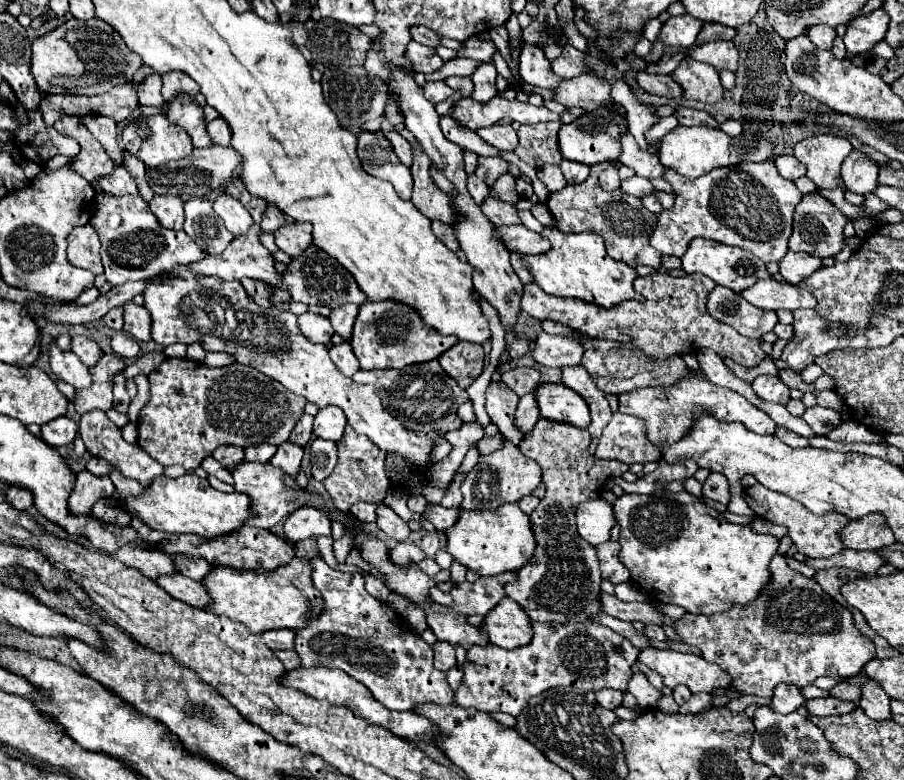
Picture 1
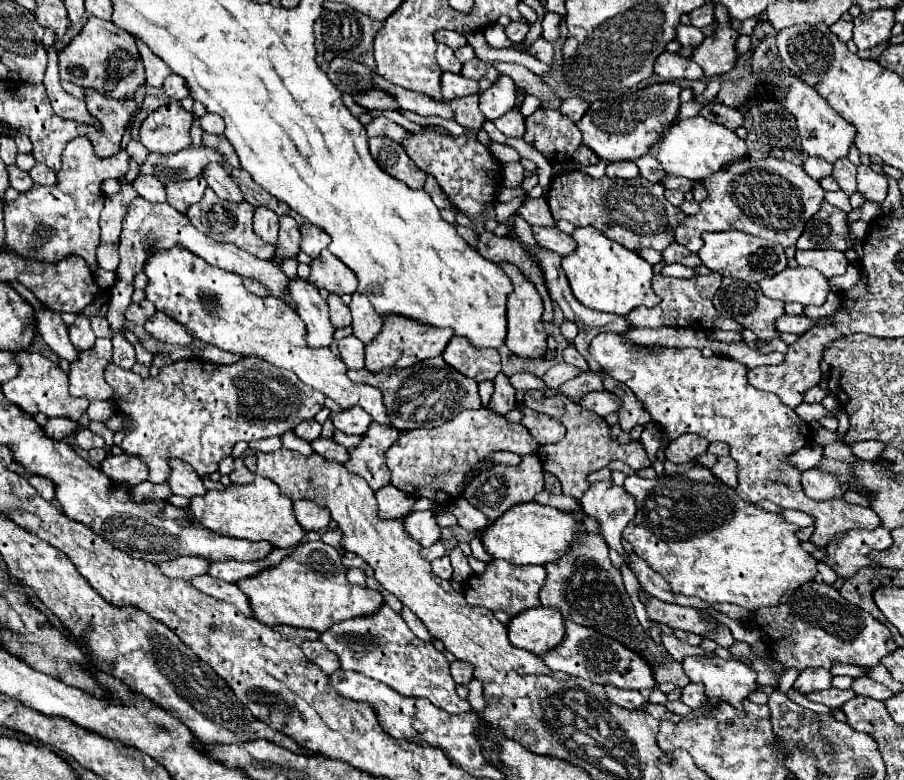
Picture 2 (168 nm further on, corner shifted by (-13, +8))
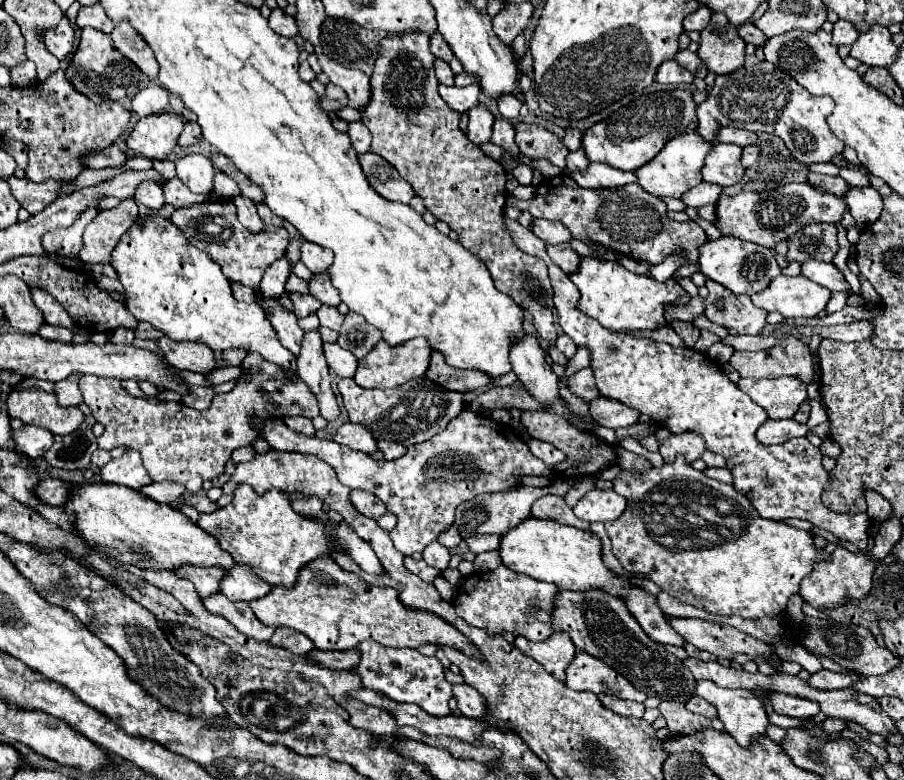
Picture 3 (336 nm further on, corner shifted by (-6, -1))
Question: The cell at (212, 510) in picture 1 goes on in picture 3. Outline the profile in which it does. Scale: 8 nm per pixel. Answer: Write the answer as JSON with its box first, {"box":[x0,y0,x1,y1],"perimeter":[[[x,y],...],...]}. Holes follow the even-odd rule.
{"box":[198,485,384,589],"perimeter":[[[240,485],[230,505],[208,515],[202,513],[198,525],[216,537],[218,545],[232,555],[236,565],[248,565],[256,577],[270,583],[272,587],[282,585],[292,589],[304,565],[318,557],[332,555],[334,551],[346,553],[362,571],[370,575],[384,575],[384,569],[372,547],[344,521],[338,523],[336,531],[330,531],[328,521],[322,523],[316,517],[300,517],[282,491],[258,495],[254,489],[250,489],[250,485]]]}

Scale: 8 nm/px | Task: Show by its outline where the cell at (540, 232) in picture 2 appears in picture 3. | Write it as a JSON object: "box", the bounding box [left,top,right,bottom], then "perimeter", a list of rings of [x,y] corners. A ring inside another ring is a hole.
{"box":[546,243,580,273],"perimeter":[[[560,243],[560,245],[548,245],[546,247],[550,259],[564,271],[564,273],[576,273],[578,265],[580,265],[580,255],[568,245],[568,243]]]}

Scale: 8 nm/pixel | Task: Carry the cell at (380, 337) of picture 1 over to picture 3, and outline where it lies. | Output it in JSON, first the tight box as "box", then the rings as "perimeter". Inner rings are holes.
{"box":[354,339,432,391],"perimeter":[[[412,339],[412,341],[408,341],[404,345],[396,345],[396,347],[388,345],[386,341],[380,341],[364,359],[358,361],[354,381],[356,381],[356,385],[360,385],[364,389],[382,389],[382,391],[396,389],[396,387],[404,385],[406,381],[422,377],[426,373],[430,353],[432,353],[430,345],[424,339]]]}

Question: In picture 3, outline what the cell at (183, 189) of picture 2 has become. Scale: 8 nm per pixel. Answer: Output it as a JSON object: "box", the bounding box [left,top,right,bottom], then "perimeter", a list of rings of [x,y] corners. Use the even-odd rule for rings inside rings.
{"box":[162,177,206,207],"perimeter":[[[178,177],[176,179],[170,179],[162,185],[164,189],[164,195],[166,195],[166,203],[174,205],[174,207],[192,207],[196,203],[202,203],[206,201],[206,195],[196,195],[192,193]]]}

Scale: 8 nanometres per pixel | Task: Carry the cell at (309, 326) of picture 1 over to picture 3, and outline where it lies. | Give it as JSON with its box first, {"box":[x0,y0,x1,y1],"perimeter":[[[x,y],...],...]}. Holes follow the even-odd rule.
{"box":[316,305,344,331],"perimeter":[[[322,305],[318,311],[316,311],[318,319],[320,319],[320,325],[332,329],[332,331],[338,331],[342,327],[342,321],[344,317],[338,313],[336,307],[330,307],[330,305]]]}

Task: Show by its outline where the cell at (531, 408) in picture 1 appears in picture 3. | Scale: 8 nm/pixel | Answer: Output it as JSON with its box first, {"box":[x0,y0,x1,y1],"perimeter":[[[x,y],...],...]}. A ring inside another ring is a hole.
{"box":[568,367,600,401],"perimeter":[[[590,367],[574,373],[574,375],[568,379],[568,387],[570,387],[576,395],[580,395],[582,399],[586,399],[586,401],[594,401],[594,399],[600,397]]]}

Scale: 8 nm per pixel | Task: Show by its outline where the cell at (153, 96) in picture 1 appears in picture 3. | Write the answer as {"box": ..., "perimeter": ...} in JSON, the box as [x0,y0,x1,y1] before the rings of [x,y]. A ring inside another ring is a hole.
{"box":[110,21,158,79],"perimeter":[[[122,21],[120,25],[116,25],[110,37],[114,41],[114,47],[130,61],[134,61],[148,79],[158,77],[158,65],[152,57],[150,45],[140,37],[140,33],[136,33],[136,29],[128,25],[128,21]]]}

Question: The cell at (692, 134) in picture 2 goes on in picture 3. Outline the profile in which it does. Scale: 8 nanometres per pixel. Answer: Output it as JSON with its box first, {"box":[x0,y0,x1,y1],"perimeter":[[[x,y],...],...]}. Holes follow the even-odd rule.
{"box":[636,133,712,199],"perimeter":[[[684,133],[680,137],[674,137],[672,141],[666,143],[664,151],[660,151],[648,165],[636,169],[636,177],[638,177],[636,183],[656,197],[680,199],[688,189],[696,187],[702,181],[700,169],[702,169],[704,157],[710,153],[710,149],[712,149],[712,145],[706,143],[698,133]]]}

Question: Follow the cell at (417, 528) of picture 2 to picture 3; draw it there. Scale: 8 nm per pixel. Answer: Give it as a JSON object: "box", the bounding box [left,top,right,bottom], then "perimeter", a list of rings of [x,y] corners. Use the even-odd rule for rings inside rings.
{"box":[424,541,450,573],"perimeter":[[[434,541],[434,543],[428,545],[428,549],[424,549],[424,561],[430,567],[438,569],[440,573],[444,573],[446,567],[448,567],[448,561],[450,561],[450,553],[448,553],[448,549],[444,545]]]}

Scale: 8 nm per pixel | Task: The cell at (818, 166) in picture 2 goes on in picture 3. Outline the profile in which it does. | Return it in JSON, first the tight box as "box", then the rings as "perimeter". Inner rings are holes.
{"box":[808,173,852,197],"perimeter":[[[810,173],[810,175],[808,175],[808,183],[810,183],[810,185],[818,185],[820,189],[824,189],[826,193],[832,193],[832,195],[836,195],[836,197],[846,197],[846,193],[852,189],[852,185],[848,185],[840,175],[830,177],[830,175]]]}

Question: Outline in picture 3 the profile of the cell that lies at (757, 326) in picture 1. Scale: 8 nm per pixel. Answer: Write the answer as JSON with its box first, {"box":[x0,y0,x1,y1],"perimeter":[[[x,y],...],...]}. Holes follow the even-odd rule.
{"box":[704,281,766,335],"perimeter":[[[706,281],[706,287],[710,293],[704,301],[704,315],[712,323],[744,335],[758,335],[766,325],[766,311],[754,307],[748,295],[734,295],[716,281]]]}

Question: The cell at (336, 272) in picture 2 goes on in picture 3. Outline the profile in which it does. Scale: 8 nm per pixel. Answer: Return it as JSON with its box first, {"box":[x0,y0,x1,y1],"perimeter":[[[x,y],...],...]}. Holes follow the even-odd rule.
{"box":[310,273,340,305],"perimeter":[[[318,273],[310,281],[310,293],[324,305],[340,305],[340,293],[332,285],[328,273]]]}

